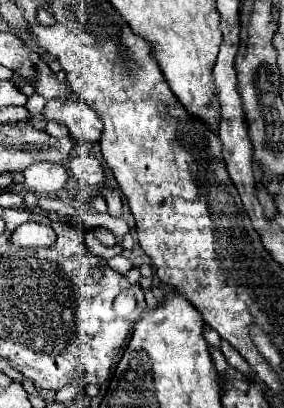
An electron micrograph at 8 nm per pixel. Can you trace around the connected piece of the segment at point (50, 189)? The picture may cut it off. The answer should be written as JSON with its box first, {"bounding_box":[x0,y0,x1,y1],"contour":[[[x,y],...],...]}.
{"bounding_box":[25,163,69,195],"contour":[[[35,163],[25,171],[25,187],[37,195],[55,195],[61,191],[69,179],[63,165],[55,163]]]}

